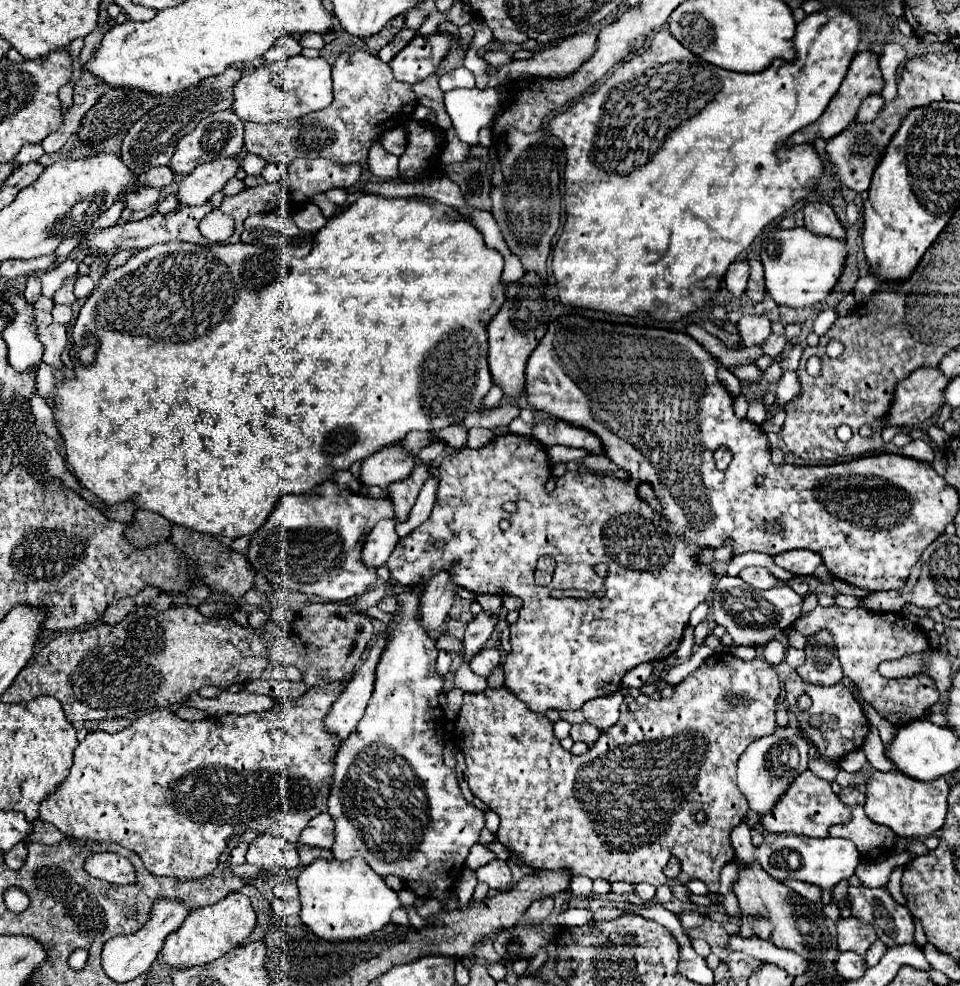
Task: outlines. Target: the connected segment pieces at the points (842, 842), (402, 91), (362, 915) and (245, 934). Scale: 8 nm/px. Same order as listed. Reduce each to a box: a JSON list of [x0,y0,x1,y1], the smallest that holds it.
[[731,823,859,889],[245,51,417,167],[297,859,405,941],[161,891,255,967]]

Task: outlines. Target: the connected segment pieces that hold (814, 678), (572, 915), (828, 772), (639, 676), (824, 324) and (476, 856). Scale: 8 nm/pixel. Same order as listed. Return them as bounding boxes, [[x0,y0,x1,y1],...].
[[797,639,843,687],[559,909,593,927],[809,757,840,783],[623,663,653,689],[813,309,838,336],[467,843,497,871]]

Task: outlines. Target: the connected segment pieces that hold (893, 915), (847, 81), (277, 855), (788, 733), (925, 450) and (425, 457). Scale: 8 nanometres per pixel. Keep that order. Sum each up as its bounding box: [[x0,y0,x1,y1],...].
[[849,887,915,947],[815,51,883,139],[247,835,301,869],[737,725,809,815],[901,439,935,463],[419,441,445,463]]

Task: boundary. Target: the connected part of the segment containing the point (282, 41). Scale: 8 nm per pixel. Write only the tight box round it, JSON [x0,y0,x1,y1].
[263,35,301,63]

